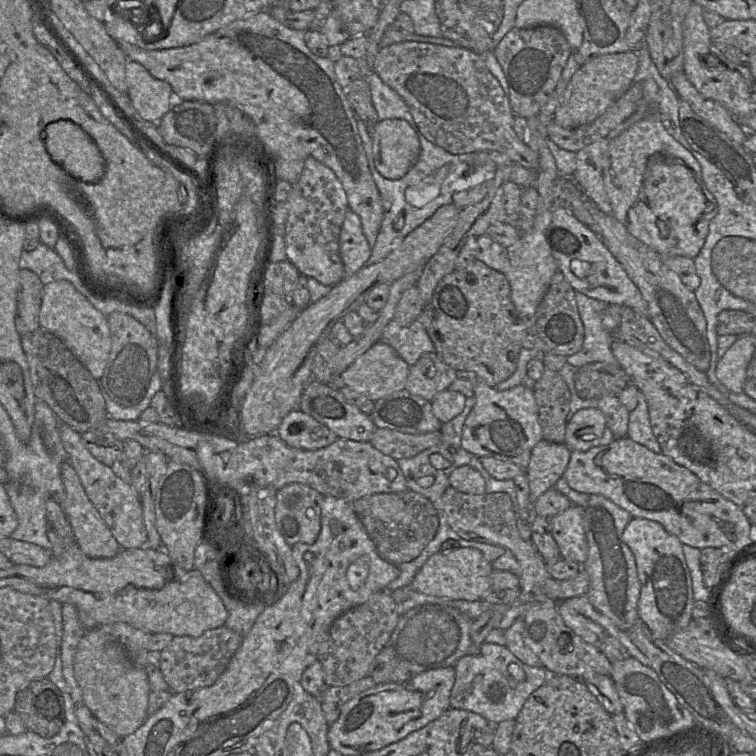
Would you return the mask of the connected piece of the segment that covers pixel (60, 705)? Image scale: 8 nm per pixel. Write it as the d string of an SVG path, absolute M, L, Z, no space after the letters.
M48 677L22 688L16 695L14 711L28 731L45 738L55 736L66 720L63 694Z

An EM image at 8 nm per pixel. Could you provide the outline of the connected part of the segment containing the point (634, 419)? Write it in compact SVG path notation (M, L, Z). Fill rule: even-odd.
M638 391L636 408L629 412L627 437L645 446L652 452L662 452L661 446L652 432L647 401L640 391Z

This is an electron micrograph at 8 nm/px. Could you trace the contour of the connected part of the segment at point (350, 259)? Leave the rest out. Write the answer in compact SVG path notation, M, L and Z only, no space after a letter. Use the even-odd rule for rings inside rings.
M350 209L341 227L339 248L346 276L355 274L366 265L372 252L363 233L359 215Z

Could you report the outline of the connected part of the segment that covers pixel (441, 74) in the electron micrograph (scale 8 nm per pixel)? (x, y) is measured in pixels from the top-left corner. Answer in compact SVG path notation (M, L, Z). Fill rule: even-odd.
M400 42L380 47L374 58L374 71L407 104L420 133L430 142L452 154L497 151L507 155L514 164L536 172L539 156L513 129L515 114L508 95L487 68L484 53L461 46L445 46L428 42Z

